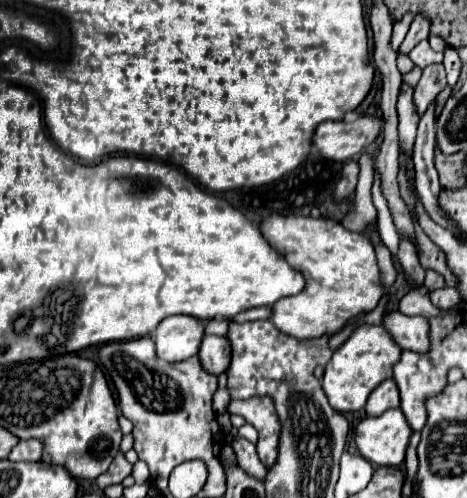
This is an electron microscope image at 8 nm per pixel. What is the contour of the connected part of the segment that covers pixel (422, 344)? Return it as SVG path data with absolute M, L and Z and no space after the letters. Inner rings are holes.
M390 310L382 318L382 326L402 350L414 350L414 352L428 350L428 320L426 318L420 318L420 316L410 318L396 310Z

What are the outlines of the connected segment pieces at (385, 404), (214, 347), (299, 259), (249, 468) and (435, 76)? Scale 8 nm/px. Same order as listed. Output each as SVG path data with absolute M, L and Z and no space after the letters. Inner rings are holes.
M384 380L384 384L380 384L380 388L376 388L368 396L364 410L368 416L380 416L390 408L398 408L398 404L400 404L400 398L398 398L398 388L394 380Z
M204 336L198 356L200 356L202 368L208 374L220 376L230 368L230 358L232 358L230 340L226 336Z
M268 216L260 222L264 240L306 280L302 292L280 298L272 304L270 322L284 334L298 340L336 334L348 318L376 308L384 294L374 246L360 234L346 230L334 220L316 220L312 216Z
M238 436L234 442L230 442L230 446L236 448L236 456L238 456L240 468L242 468L248 476L264 482L268 470L266 470L264 464L260 462L260 458L258 458L258 454L256 454L256 446L254 446L252 442L240 438L240 436Z
M430 64L422 70L422 78L414 88L414 108L420 118L424 116L426 108L432 104L432 100L444 86L446 86L446 72L442 64Z

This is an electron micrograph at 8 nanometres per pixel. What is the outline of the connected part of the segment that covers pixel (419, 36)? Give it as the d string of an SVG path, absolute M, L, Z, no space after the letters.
M416 16L410 30L408 30L408 34L406 34L406 38L404 38L404 42L402 42L402 46L398 48L398 54L408 54L418 42L426 40L428 34L430 34L428 28L430 28L428 20L424 16Z

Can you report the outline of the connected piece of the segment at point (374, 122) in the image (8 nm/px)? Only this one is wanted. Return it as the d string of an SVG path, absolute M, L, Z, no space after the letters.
M360 116L354 122L322 122L314 130L312 146L326 160L346 162L376 140L380 126L382 120L378 116Z

